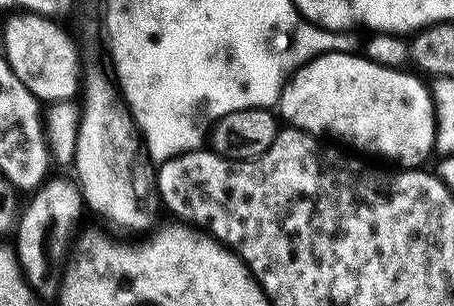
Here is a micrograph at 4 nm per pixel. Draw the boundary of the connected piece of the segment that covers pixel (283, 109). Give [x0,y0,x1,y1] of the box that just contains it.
[277,53,435,167]

